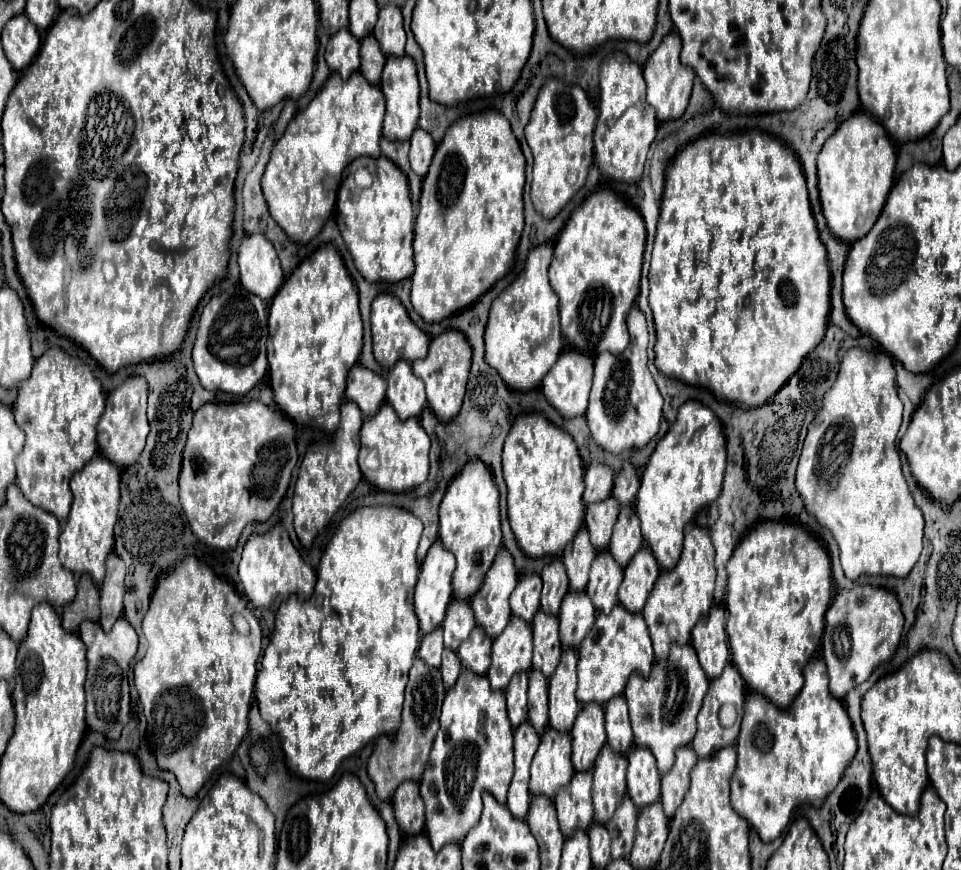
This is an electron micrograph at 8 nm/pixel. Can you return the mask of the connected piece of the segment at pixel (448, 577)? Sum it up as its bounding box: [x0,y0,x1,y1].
[414,540,456,634]

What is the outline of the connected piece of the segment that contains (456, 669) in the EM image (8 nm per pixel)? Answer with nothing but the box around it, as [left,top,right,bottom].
[440,648,462,688]

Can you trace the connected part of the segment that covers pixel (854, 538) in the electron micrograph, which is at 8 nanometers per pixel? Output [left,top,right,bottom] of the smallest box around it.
[796,348,924,580]

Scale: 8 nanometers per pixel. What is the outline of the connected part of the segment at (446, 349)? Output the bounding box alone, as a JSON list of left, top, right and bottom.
[412,330,472,422]

